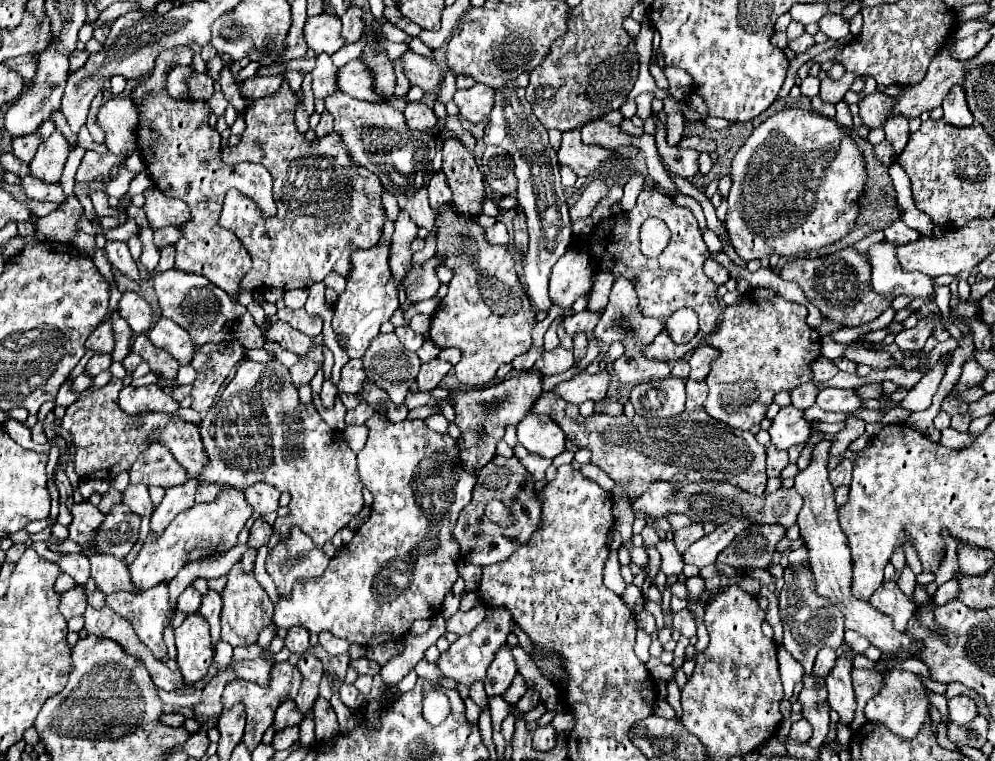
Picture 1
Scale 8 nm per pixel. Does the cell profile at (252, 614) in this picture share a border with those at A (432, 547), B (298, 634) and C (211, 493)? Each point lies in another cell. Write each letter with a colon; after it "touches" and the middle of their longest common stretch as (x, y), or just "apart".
A: touches (273, 613)
B: apart
C: apart

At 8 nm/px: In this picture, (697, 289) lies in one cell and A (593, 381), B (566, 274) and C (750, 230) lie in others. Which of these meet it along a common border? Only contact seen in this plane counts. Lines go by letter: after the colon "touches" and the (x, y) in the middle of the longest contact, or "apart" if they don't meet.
A: apart
B: touches (590, 256)
C: apart

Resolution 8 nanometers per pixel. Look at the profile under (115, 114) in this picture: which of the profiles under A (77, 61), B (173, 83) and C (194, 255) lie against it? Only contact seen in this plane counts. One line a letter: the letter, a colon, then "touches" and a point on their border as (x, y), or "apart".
A: apart
B: apart
C: touches (137, 118)

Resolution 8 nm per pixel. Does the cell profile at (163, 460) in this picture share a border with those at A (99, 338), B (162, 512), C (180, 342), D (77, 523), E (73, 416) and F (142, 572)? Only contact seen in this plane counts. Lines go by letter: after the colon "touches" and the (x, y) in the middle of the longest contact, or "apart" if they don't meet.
A: apart
B: touches (176, 484)
C: apart
D: apart
E: touches (148, 447)
F: apart

